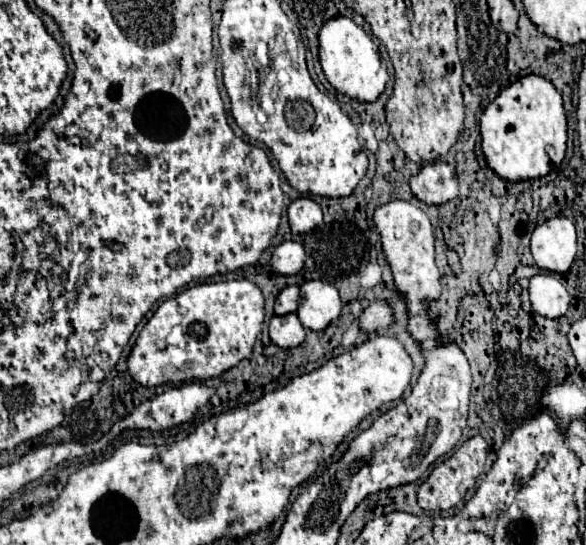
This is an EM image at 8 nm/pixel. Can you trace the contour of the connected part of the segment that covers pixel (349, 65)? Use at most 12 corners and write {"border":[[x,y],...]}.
{"border":[[349,17],[319,33],[319,61],[343,95],[373,103],[389,73]]}

